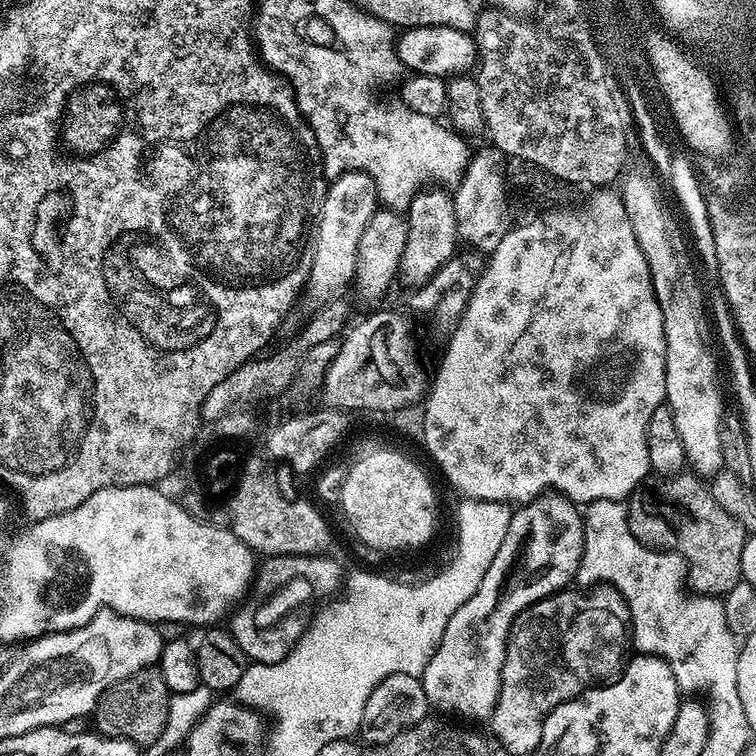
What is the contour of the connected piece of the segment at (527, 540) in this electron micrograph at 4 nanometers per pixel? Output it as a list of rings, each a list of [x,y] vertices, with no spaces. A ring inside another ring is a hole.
[[[548,490],[519,505],[512,513],[506,538],[502,538],[502,546],[498,546],[498,554],[494,554],[494,562],[490,562],[482,582],[478,582],[478,590],[474,590],[474,594],[466,598],[466,602],[462,602],[458,610],[454,610],[450,622],[446,622],[442,642],[421,676],[429,705],[468,718],[489,719],[500,693],[505,646],[508,644],[508,632],[512,629],[514,618],[534,602],[567,589],[571,585],[568,583],[577,579],[583,553],[584,517],[581,509],[567,496]]]

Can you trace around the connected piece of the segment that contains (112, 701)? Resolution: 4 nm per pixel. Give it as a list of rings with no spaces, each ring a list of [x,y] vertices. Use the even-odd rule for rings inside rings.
[[[159,667],[139,668],[134,674],[111,684],[96,703],[95,731],[113,740],[129,740],[137,746],[156,743],[166,726],[170,693]]]

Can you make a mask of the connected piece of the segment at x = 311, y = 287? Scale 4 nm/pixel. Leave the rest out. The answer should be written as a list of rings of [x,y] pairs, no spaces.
[[[343,172],[329,183],[316,225],[314,262],[302,293],[302,305],[306,313],[316,314],[328,304],[337,303],[339,296],[347,288],[349,291],[353,287],[358,242],[362,238],[362,230],[366,230],[366,222],[370,222],[379,204],[380,195],[376,193],[374,178],[370,178],[366,172]]]

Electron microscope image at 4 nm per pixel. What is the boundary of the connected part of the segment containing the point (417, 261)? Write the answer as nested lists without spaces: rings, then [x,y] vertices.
[[[434,186],[429,190],[422,190],[408,203],[406,219],[406,250],[402,250],[402,262],[398,273],[399,283],[404,283],[408,290],[422,287],[448,260],[457,255],[454,206],[452,196],[443,187]]]

